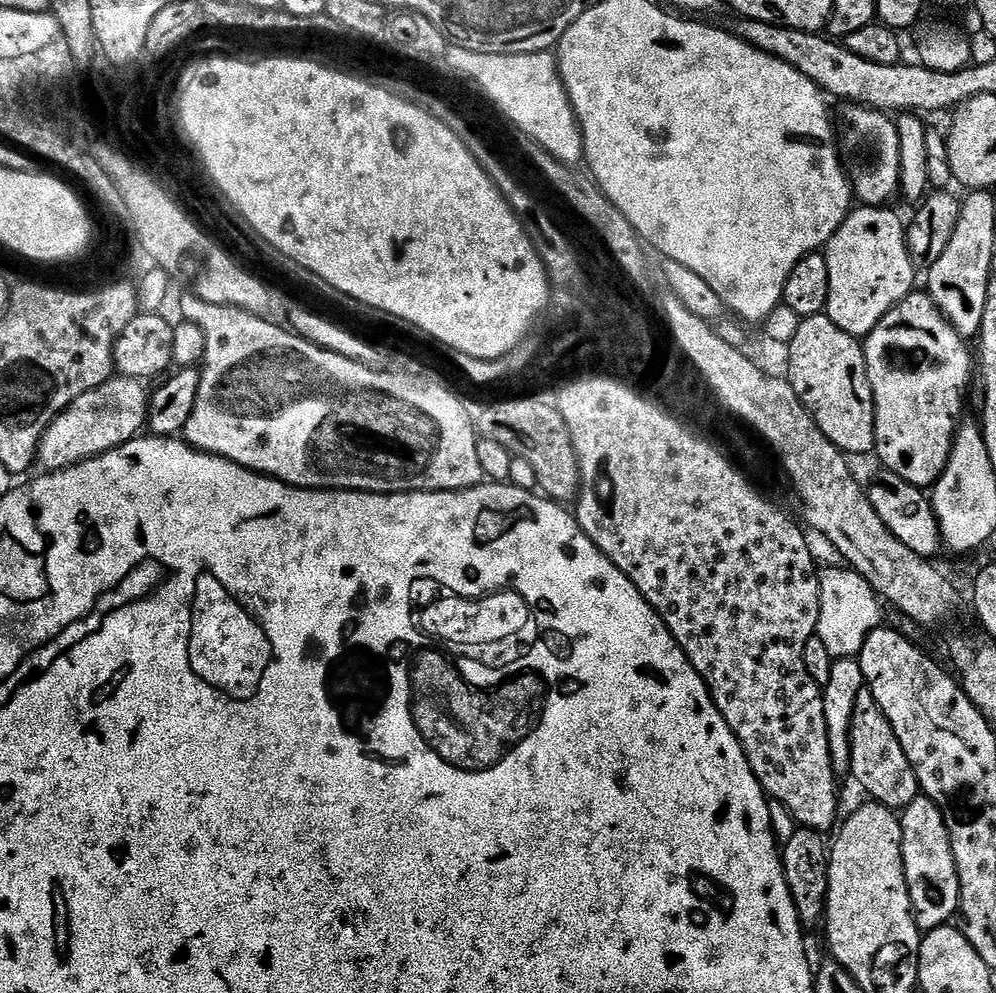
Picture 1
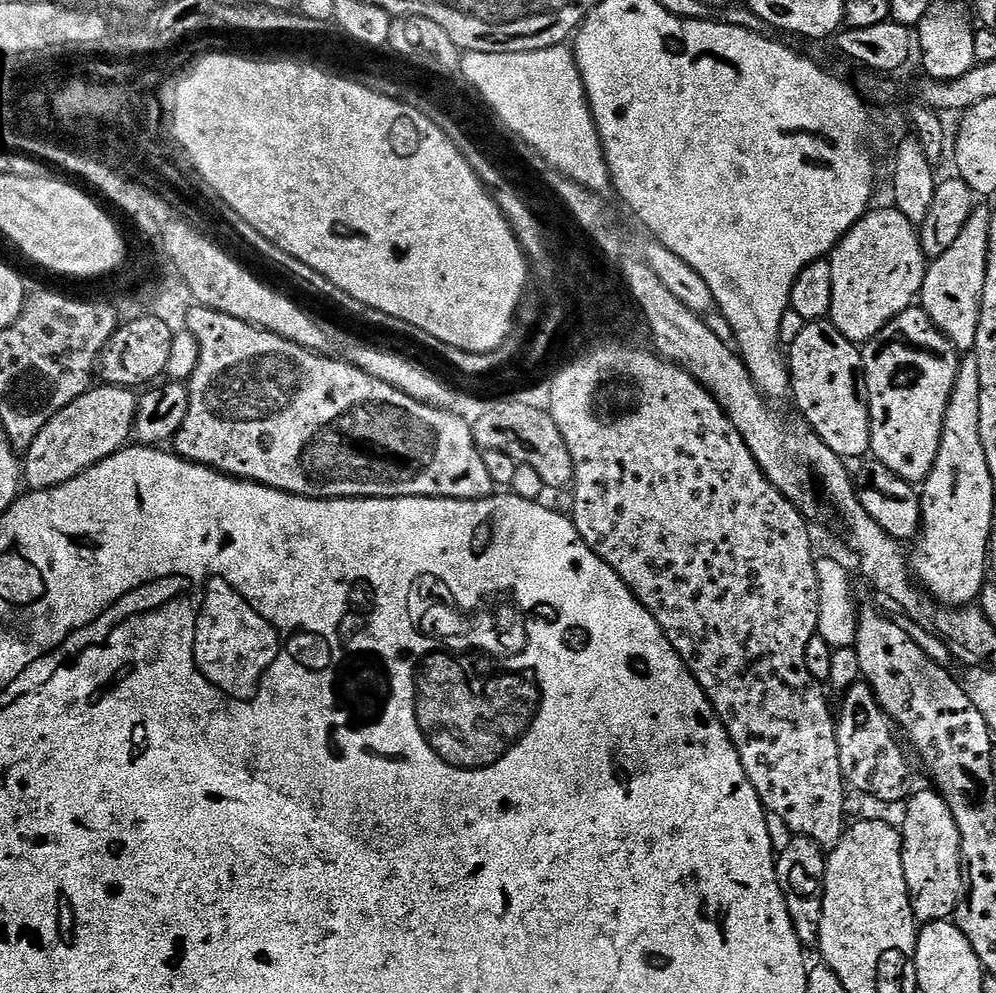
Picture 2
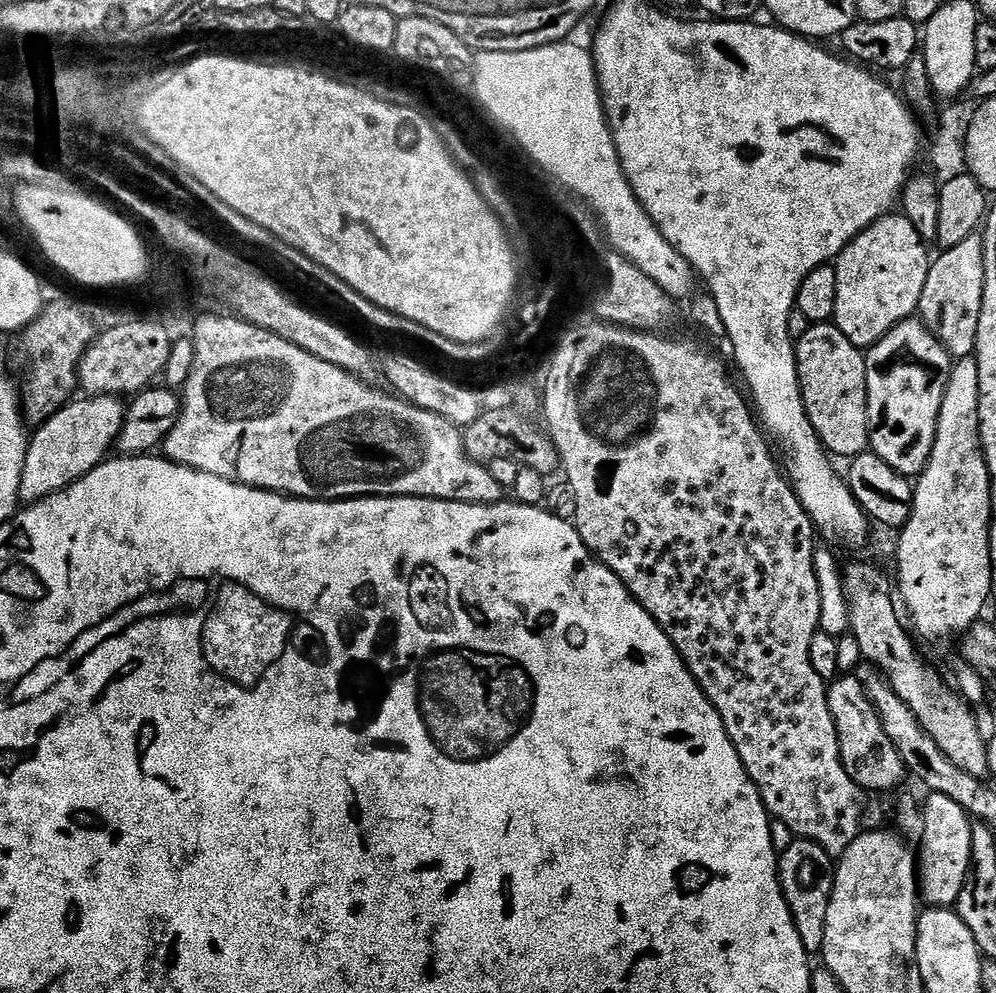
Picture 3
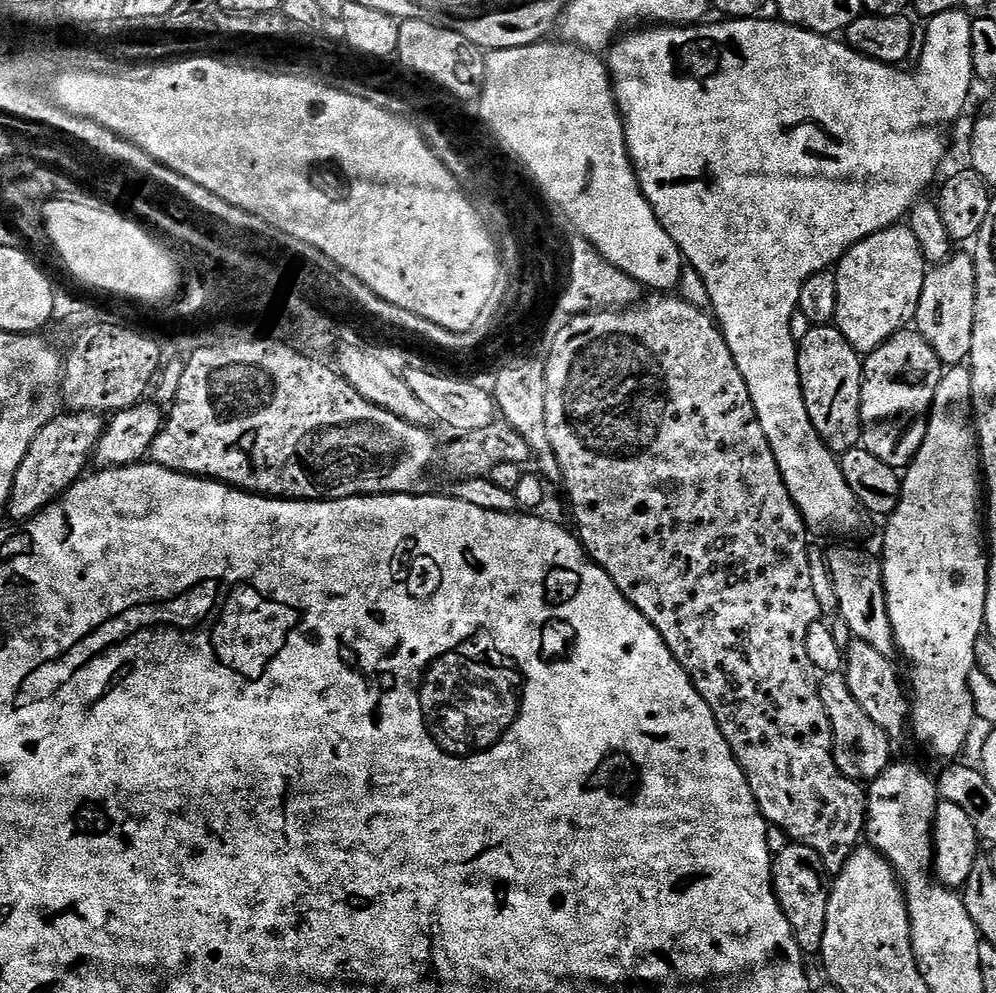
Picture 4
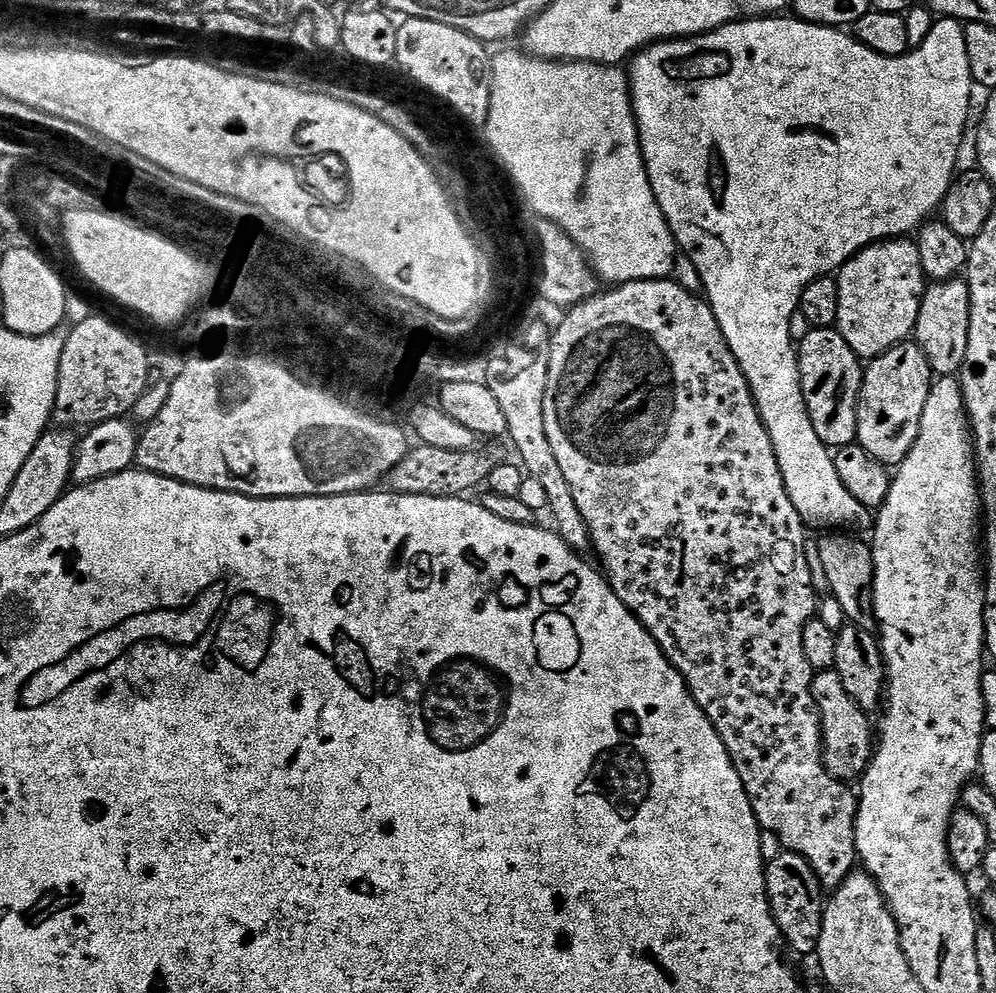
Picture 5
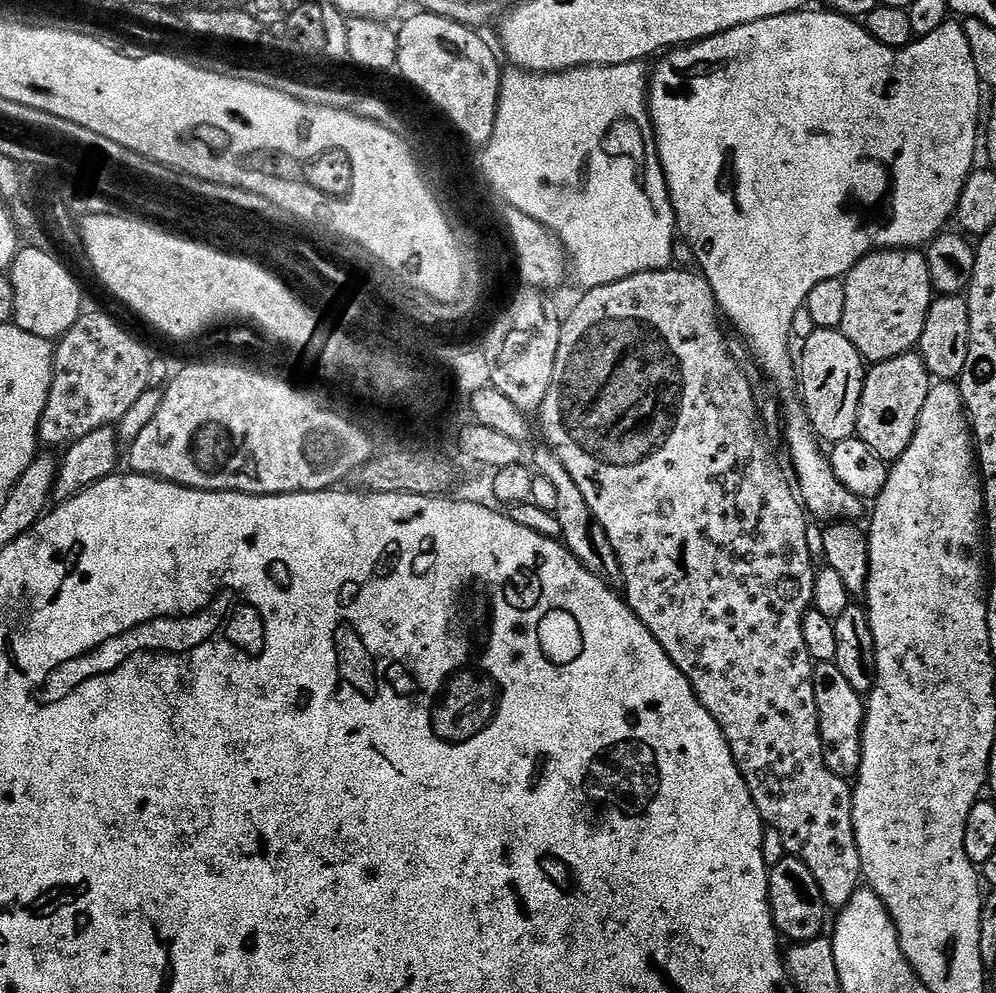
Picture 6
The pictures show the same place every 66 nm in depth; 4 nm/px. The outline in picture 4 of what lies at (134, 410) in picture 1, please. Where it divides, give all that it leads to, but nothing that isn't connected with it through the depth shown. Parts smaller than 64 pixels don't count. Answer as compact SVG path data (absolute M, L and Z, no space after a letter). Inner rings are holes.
M74 412L57 414L30 442L18 474L14 474L14 486L8 499L7 519L27 522L48 504L54 503L71 484L85 475L84 467L90 464L96 451L98 438L104 432L106 420L98 412Z

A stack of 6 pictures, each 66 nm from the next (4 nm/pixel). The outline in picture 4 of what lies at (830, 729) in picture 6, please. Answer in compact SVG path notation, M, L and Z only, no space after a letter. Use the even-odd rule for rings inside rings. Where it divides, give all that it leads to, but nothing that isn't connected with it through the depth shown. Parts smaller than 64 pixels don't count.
M843 671L827 673L820 681L820 693L822 706L826 706L826 714L830 718L832 757L838 770L846 778L857 782L877 780L888 769L888 765L893 763L893 741L882 730L882 726L878 726L874 718L868 717L862 706L858 706L854 694L850 694Z

